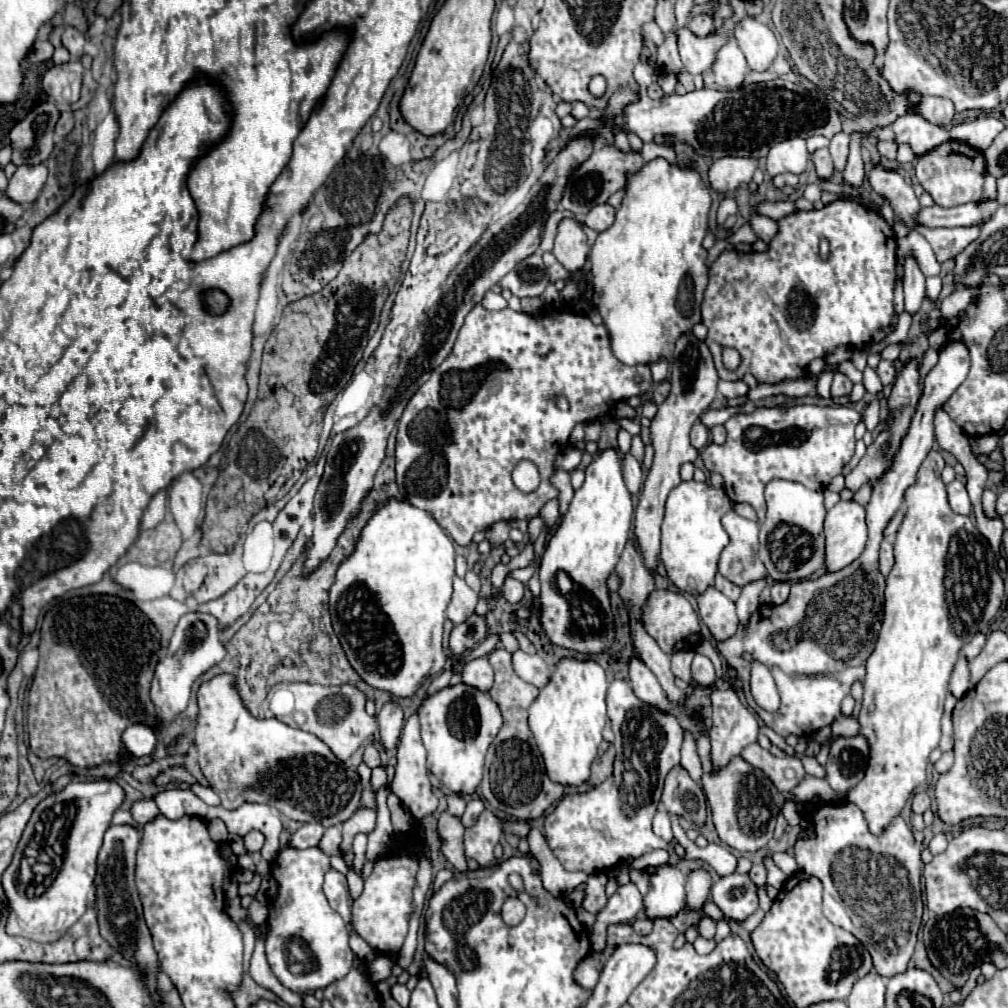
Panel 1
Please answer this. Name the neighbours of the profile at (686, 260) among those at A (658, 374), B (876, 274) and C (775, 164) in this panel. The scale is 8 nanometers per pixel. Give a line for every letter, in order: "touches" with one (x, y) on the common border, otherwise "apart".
A: touches (659, 359)
B: touches (703, 294)
C: apart

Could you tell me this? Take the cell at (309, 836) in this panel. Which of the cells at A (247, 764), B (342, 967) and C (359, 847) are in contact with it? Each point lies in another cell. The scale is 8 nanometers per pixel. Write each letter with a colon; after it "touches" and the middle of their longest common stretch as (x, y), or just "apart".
A: touches (316, 821)
B: touches (300, 847)
C: apart

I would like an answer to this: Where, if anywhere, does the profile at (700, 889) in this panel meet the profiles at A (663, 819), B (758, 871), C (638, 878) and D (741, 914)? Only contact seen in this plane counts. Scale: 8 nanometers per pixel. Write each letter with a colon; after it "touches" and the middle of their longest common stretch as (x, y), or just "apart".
A: apart
B: apart
C: apart
D: touches (710, 890)

